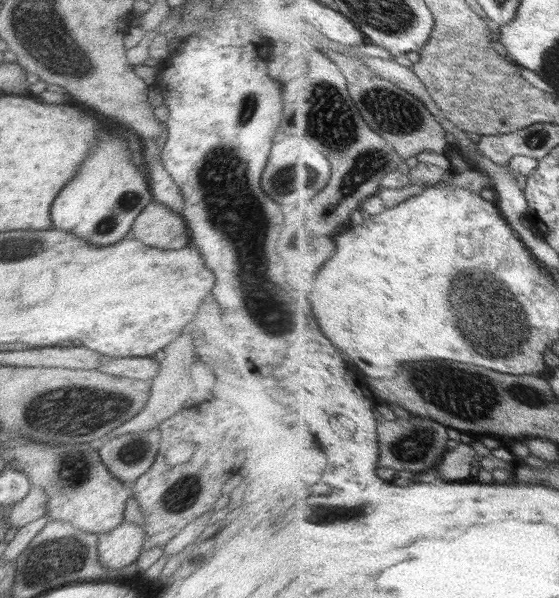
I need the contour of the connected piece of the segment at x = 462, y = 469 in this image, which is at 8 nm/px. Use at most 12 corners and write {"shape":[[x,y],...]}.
{"shape":[[470,443],[444,455],[440,481],[462,482],[482,458]]}

